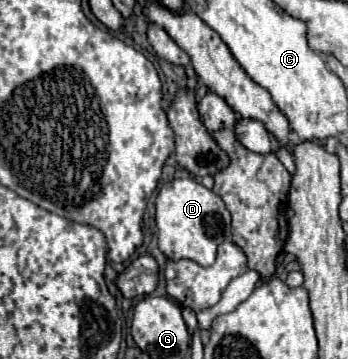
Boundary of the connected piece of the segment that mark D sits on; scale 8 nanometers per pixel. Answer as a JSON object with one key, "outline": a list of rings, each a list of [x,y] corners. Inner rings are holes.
{"outline":[[[172,179],[160,187],[156,197],[156,227],[158,227],[158,247],[168,259],[192,259],[204,267],[212,265],[216,259],[216,249],[222,241],[230,239],[230,213],[224,207],[224,201],[204,185],[194,179]]]}

